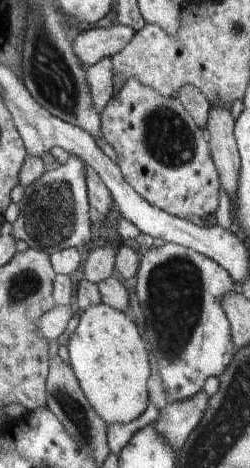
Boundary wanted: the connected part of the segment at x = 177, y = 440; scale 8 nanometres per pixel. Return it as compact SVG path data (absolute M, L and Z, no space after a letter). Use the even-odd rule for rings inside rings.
M202 389L191 399L169 401L161 410L159 419L152 424L165 436L175 452L184 446L190 433L202 420L209 398L209 394Z

